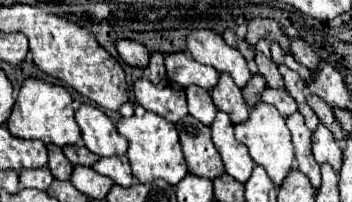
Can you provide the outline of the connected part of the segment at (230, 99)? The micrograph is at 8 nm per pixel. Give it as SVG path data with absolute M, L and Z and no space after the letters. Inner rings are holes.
M220 73L220 79L218 79L218 83L210 95L212 95L216 109L228 113L232 123L242 123L248 119L248 107L242 99L240 87L236 87L236 83L232 83L230 75Z

